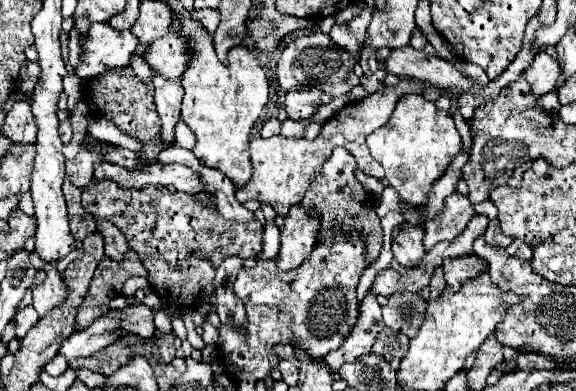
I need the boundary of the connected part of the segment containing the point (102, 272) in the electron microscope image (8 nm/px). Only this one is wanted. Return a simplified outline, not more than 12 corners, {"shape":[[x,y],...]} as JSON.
{"shape":[[134,251],[124,263],[100,261],[76,325],[86,329],[106,315],[130,277],[148,279]]}

